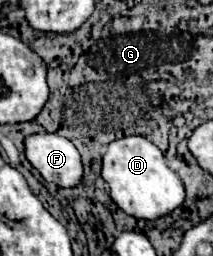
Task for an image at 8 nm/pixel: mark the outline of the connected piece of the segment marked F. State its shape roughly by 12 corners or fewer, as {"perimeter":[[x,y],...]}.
{"perimeter":[[59,134],[25,138],[25,158],[47,180],[73,188],[77,148]]}

